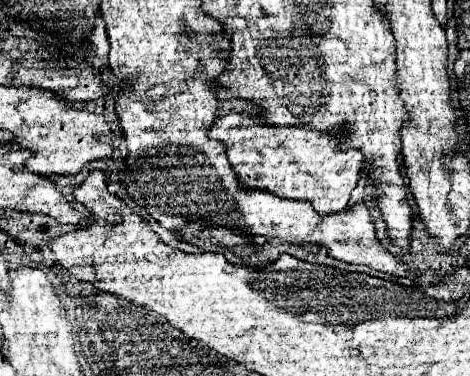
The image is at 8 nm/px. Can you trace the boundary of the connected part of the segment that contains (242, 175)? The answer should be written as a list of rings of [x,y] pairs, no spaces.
[[[229,113],[219,117],[209,129],[209,137],[223,141],[229,163],[239,181],[249,189],[267,189],[281,197],[313,203],[319,213],[339,213],[347,207],[349,195],[361,177],[363,157],[359,149],[347,145],[349,131],[343,127],[333,133],[317,133],[305,127],[267,125],[261,115]]]

